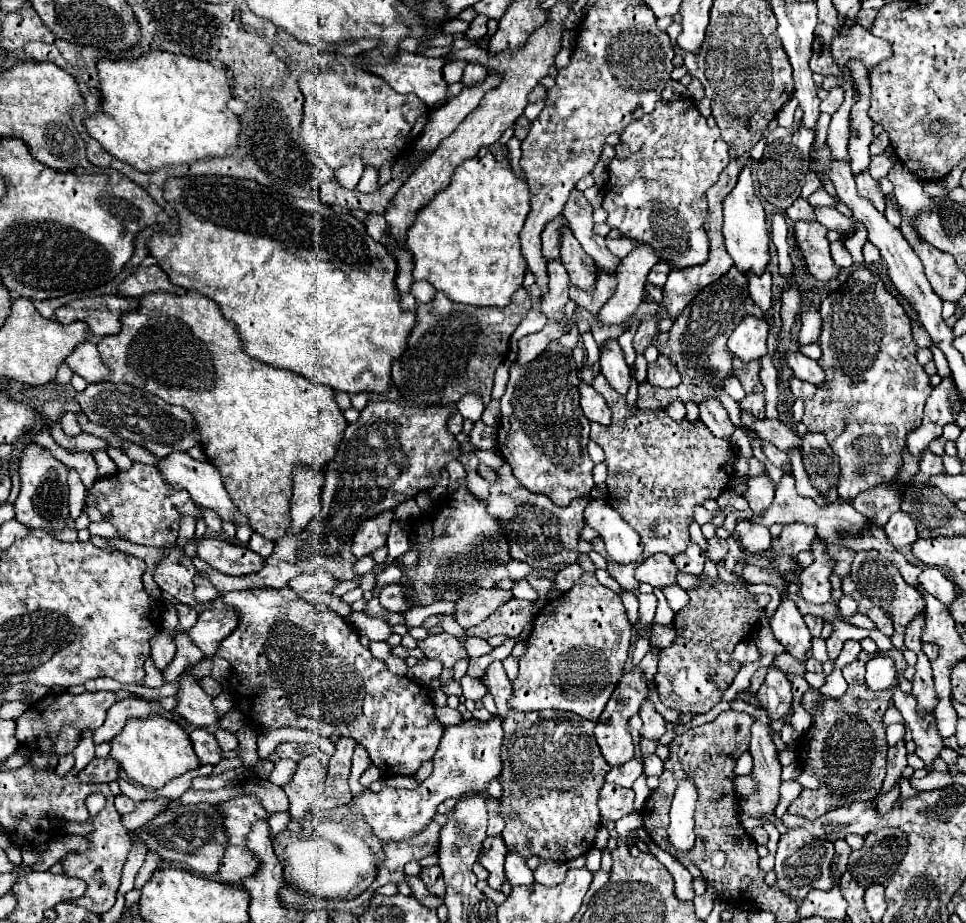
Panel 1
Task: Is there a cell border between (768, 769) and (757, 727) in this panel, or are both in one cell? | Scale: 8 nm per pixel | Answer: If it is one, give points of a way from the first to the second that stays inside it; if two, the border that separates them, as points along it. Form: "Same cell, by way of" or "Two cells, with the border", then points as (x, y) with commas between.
Same cell, by way of (763, 764), (756, 747)

